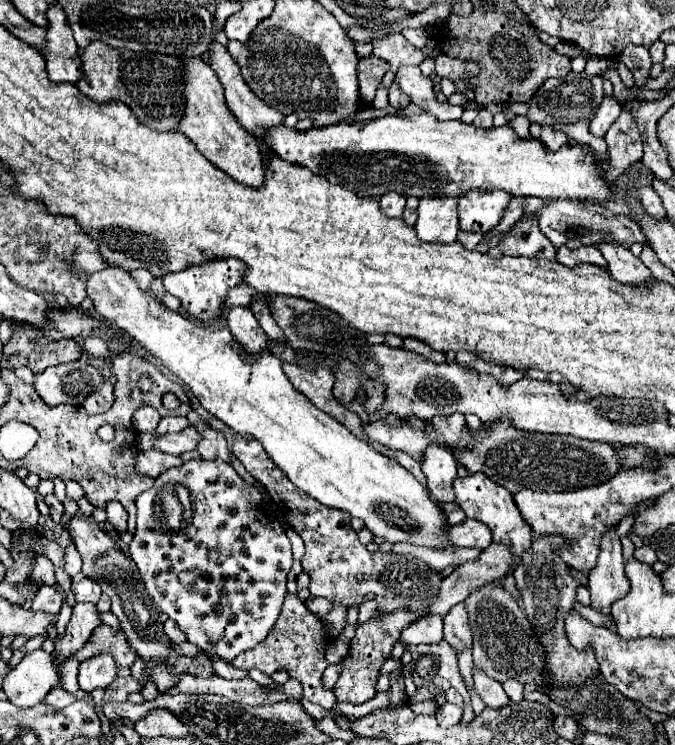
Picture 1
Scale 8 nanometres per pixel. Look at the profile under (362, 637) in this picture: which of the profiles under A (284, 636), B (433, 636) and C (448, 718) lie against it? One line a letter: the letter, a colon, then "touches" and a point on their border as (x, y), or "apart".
A: touches (334, 696)
B: touches (406, 625)
C: apart

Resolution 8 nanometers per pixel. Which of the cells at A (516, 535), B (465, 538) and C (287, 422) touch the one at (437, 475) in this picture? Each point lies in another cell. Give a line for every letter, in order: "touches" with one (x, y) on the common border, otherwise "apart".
A: touches (453, 489)
B: apart
C: touches (430, 494)

